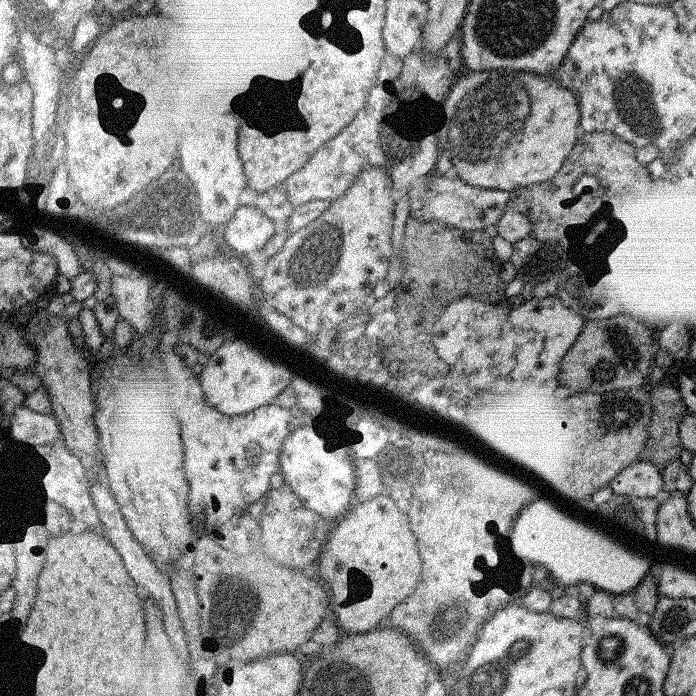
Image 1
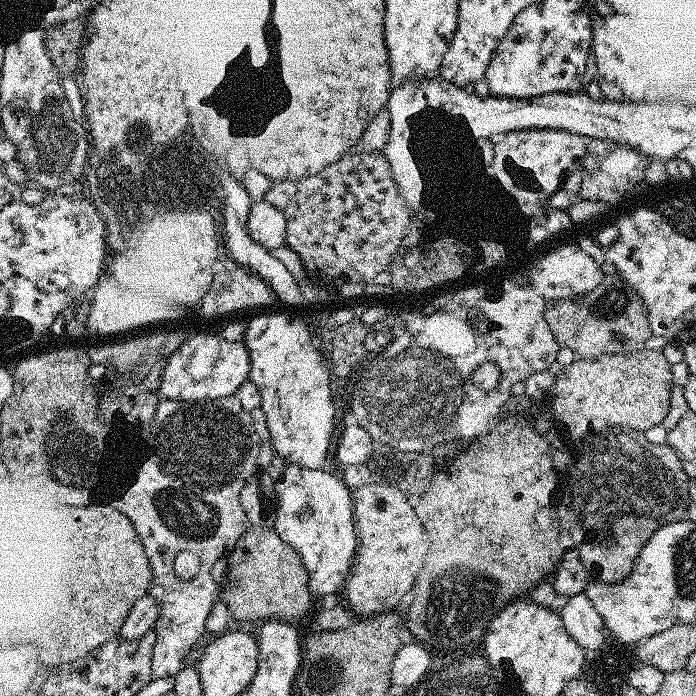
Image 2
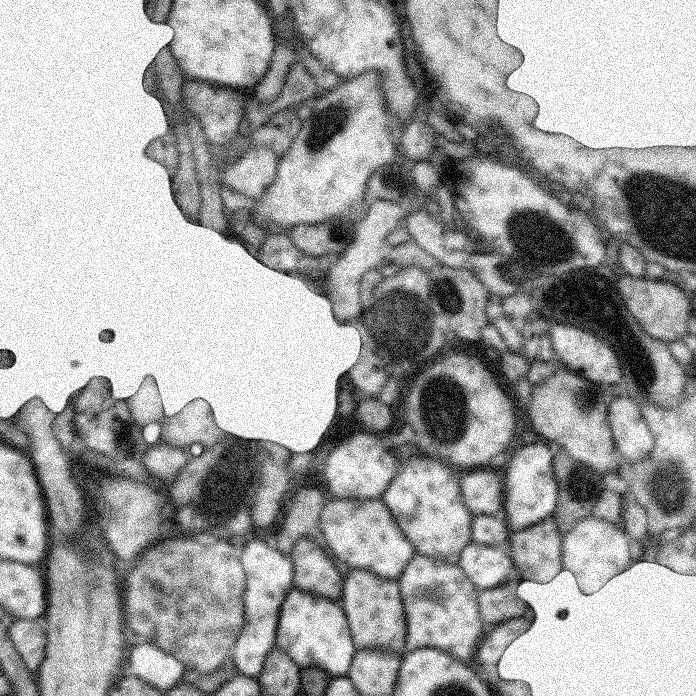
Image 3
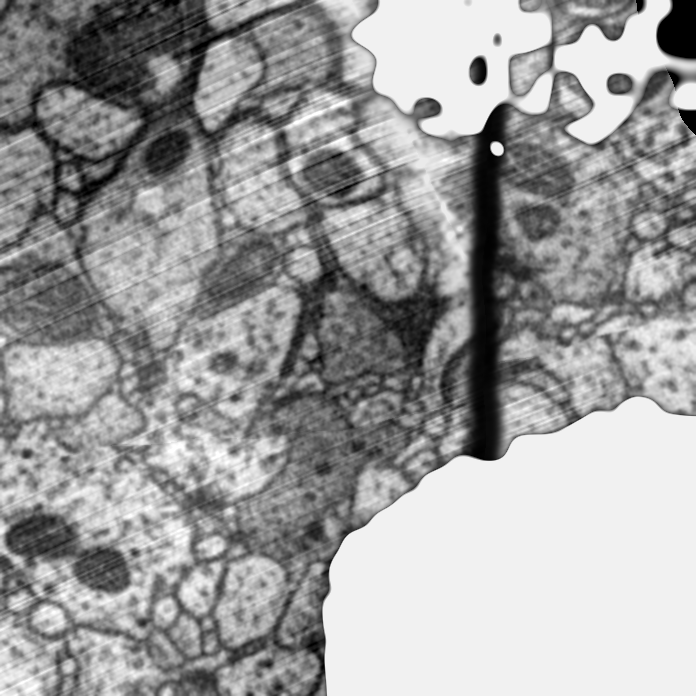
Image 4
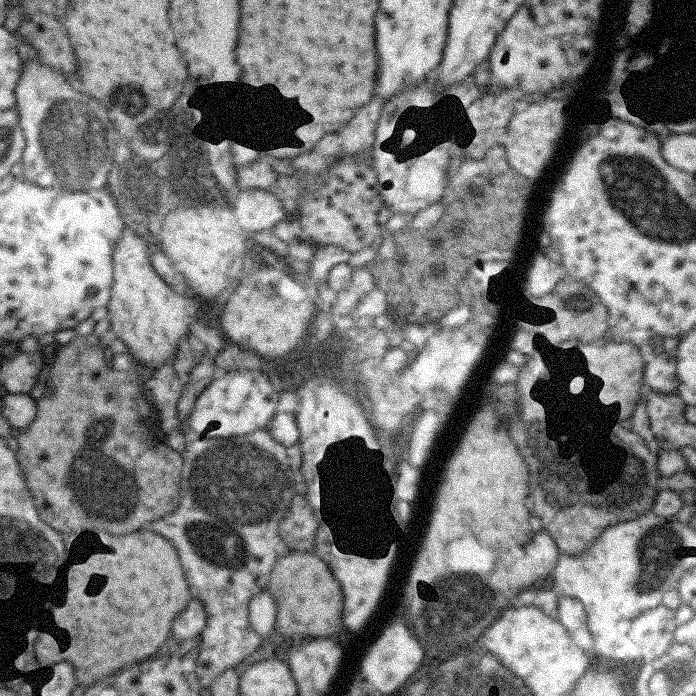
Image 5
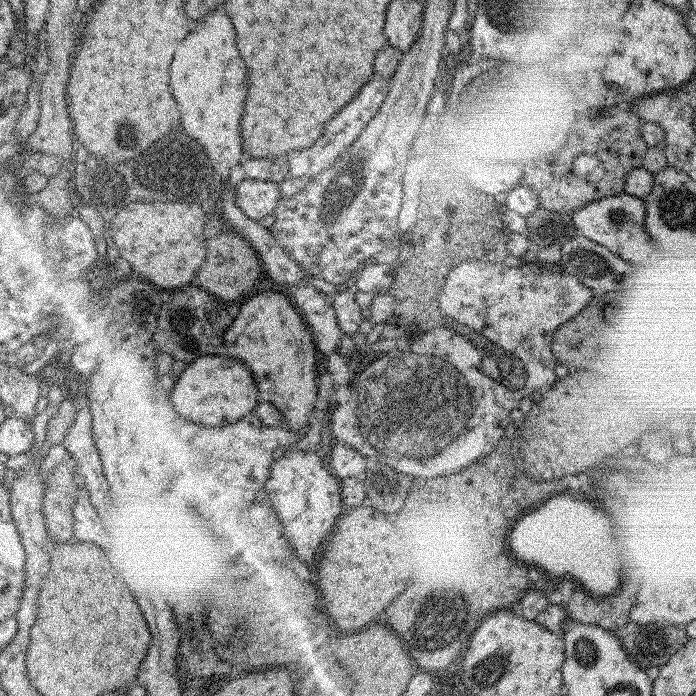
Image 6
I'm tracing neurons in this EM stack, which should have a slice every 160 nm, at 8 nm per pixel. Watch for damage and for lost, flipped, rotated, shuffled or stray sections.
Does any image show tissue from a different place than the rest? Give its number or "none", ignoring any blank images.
3

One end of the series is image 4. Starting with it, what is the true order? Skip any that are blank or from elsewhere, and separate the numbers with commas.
4, 5, 2, 6, 1

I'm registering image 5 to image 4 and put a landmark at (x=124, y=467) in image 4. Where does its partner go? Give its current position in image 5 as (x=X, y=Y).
(x=581, y=271)

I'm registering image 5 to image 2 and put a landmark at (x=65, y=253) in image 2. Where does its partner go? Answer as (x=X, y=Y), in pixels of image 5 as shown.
(x=85, y=250)

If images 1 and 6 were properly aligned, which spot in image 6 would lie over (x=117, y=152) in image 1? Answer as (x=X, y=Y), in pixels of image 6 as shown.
(x=121, y=123)

